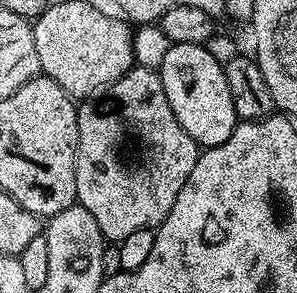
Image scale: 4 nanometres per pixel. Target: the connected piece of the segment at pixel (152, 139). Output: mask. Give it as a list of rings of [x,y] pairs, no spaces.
[[[133,65],[118,80],[79,103],[78,148],[76,149],[76,200],[98,220],[98,228],[109,243],[119,244],[130,232],[159,228],[166,220],[182,184],[186,184],[202,150],[178,124],[159,73]]]

